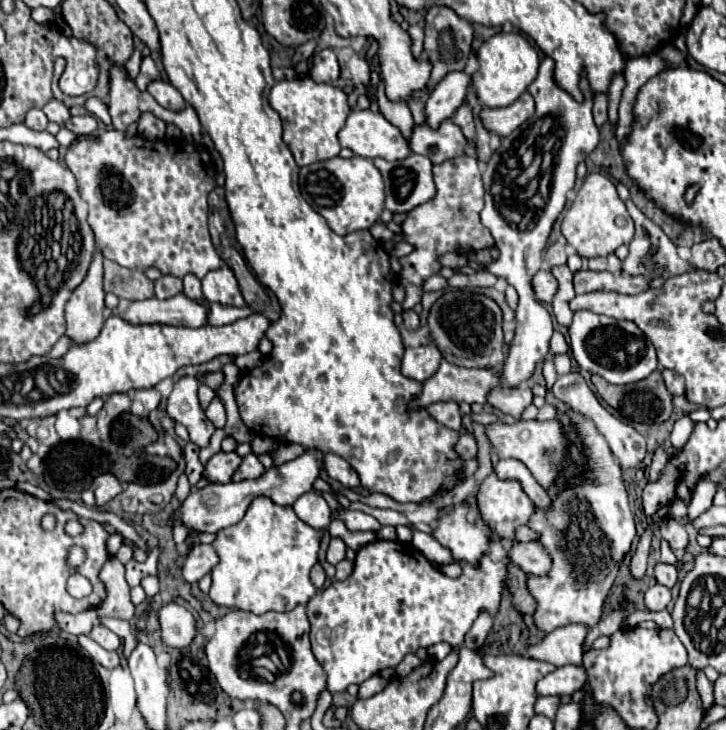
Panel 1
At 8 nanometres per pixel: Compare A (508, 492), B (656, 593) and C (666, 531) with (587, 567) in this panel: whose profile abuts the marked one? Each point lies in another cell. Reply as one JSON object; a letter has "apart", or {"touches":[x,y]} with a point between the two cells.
{"A":{"touches":[531,516]},"B":"apart","C":"apart"}

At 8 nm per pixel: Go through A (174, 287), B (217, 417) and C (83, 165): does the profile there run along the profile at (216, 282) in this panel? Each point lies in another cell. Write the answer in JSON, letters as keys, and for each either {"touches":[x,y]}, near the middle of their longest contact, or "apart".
{"A":"apart","B":"apart","C":{"touches":[212,270]}}

